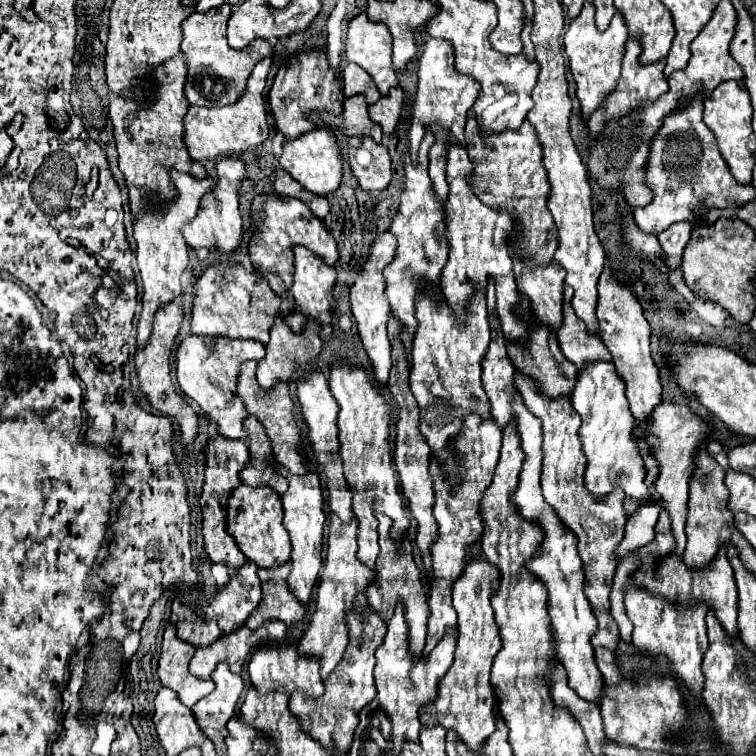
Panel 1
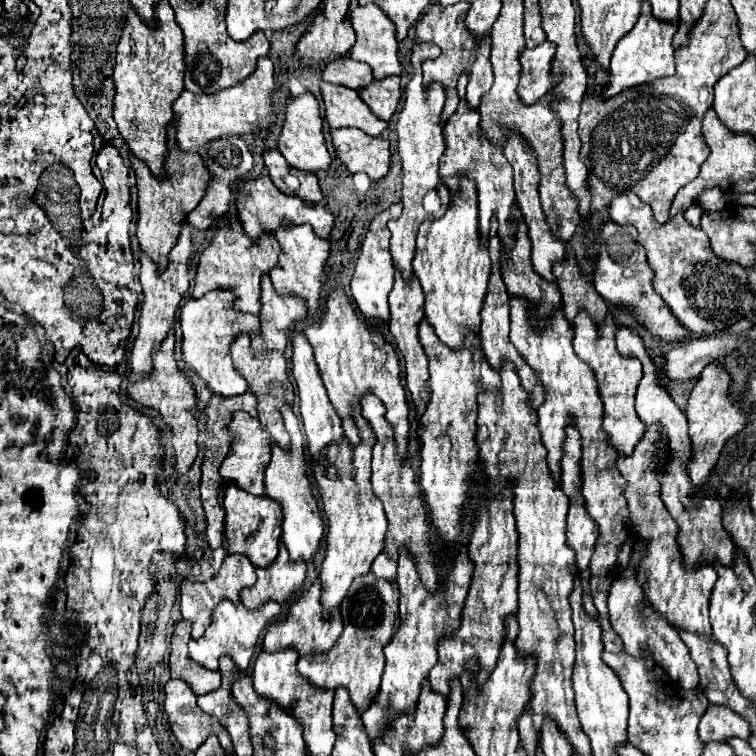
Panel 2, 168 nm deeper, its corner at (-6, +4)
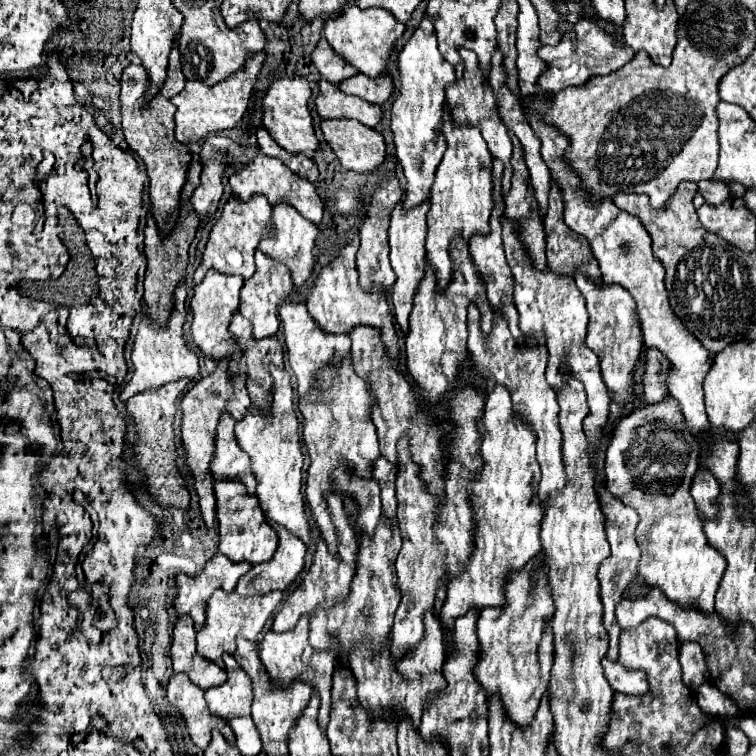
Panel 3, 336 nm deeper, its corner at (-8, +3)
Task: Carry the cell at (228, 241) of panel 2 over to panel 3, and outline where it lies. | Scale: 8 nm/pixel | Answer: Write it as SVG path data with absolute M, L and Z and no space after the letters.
M256 194L246 202L242 202L238 196L228 200L222 210L222 216L216 220L216 224L210 230L210 238L208 238L204 254L202 254L202 262L194 272L194 282L200 284L206 270L210 270L210 268L214 268L222 274L240 274L242 278L250 278L256 270L254 250L256 250L258 242L270 234L270 214L272 214L272 206L268 204L266 196Z

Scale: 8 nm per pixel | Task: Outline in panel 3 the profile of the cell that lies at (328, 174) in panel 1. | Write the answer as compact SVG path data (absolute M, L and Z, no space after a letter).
M302 76L276 78L264 94L262 122L270 130L272 138L282 148L286 148L288 152L312 154L318 148L318 140L316 140L316 134L314 134L314 126L312 126L312 116L310 116L310 110L308 110L308 98L310 98L310 84Z

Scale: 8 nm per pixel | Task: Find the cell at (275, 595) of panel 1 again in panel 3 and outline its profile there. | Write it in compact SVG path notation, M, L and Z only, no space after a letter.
M268 522L274 532L278 534L278 546L272 556L272 560L264 564L252 566L236 586L236 592L240 596L252 596L252 594L266 594L272 590L286 590L296 576L300 574L304 566L306 556L306 544L288 532L286 528Z

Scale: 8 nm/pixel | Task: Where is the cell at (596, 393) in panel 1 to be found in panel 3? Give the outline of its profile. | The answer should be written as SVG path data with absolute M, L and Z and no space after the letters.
M578 272L574 276L574 280L576 280L582 296L586 298L586 308L590 314L586 344L600 358L600 374L612 394L610 422L616 426L620 422L624 410L634 408L634 404L636 404L636 396L632 390L632 386L634 386L632 372L634 372L634 366L640 358L640 350L644 344L642 342L644 336L640 332L640 320L636 320L636 302L620 286L614 286L614 284L610 286L610 284L602 282L600 288L596 288L596 284L592 284L592 280L588 280L588 276L584 276L584 272Z

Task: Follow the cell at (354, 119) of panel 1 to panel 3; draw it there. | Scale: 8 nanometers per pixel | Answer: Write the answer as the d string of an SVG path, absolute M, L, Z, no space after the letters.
M320 80L318 88L320 88L320 94L316 96L314 104L320 118L356 118L368 128L374 128L380 122L382 118L380 106L370 104L356 96L344 94L328 80Z

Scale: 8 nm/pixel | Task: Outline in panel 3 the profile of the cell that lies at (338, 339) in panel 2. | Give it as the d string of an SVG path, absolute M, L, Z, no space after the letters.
M358 234L338 252L338 256L322 268L322 272L316 276L312 290L306 294L306 306L310 316L322 326L322 330L330 334L340 334L340 332L350 332L358 324L368 324L378 330L382 330L382 340L390 352L390 358L398 356L398 334L394 326L394 318L388 306L388 296L386 292L364 292L358 284L358 272L356 272L356 262L354 254L358 250Z

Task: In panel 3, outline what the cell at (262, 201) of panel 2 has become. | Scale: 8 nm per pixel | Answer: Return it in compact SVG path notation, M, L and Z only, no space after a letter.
M258 154L250 164L246 164L242 170L238 170L238 172L234 172L230 176L230 186L232 186L234 194L238 194L242 200L248 200L252 194L264 194L270 204L276 204L280 200L292 204L302 216L306 216L314 224L318 224L322 220L324 206L322 206L320 196L316 194L314 184L304 180L304 178L300 178L300 176L296 176L290 168L286 168L280 160L276 160L272 156Z

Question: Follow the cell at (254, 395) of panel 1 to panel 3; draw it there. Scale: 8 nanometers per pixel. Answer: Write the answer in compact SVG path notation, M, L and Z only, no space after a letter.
M236 312L236 316L232 318L232 324L230 324L230 332L244 348L248 394L256 406L266 408L270 402L270 388L272 388L272 376L268 372L268 366L276 364L282 368L284 352L282 352L282 346L276 336L256 340L250 334L250 330L252 330L250 320L246 320L244 316L240 316L240 312Z

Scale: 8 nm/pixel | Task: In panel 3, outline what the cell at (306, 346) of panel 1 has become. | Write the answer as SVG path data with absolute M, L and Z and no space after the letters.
M260 250L254 252L254 258L256 258L256 272L252 280L246 280L240 290L240 312L252 322L254 338L268 338L276 334L276 310L284 300L288 300L288 296L294 290L294 284L284 264L276 264L276 260L268 260L268 256L264 256L264 252Z

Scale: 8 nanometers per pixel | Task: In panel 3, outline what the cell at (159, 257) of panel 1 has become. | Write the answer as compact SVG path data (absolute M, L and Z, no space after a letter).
M180 284L176 288L176 306L174 306L174 310L170 314L170 320L168 320L168 326L164 330L160 330L156 324L148 322L146 312L144 312L138 336L134 340L134 350L132 350L134 372L132 372L130 382L120 392L122 402L126 402L128 398L132 398L138 392L160 388L160 386L164 386L168 382L176 382L180 378L194 380L194 376L198 376L198 372L200 372L198 356L190 348L186 348L186 340L182 336L184 322L186 322L186 288L184 288L184 284Z

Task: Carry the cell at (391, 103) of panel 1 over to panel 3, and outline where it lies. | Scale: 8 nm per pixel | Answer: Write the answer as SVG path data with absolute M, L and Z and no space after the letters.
M356 74L356 76L340 82L338 88L342 92L346 92L346 94L364 98L366 102L384 104L390 98L390 94L392 94L392 80L386 74L384 76L376 76L376 78L370 78L370 76L364 76L364 74Z

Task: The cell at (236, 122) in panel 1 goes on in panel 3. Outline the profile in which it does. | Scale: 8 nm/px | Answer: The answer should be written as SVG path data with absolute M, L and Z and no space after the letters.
M256 52L248 56L248 64L244 64L242 72L234 72L228 76L228 80L222 80L216 86L206 86L200 80L186 80L184 90L174 96L170 102L176 106L176 140L184 144L198 144L202 142L210 132L220 132L226 128L234 128L240 118L244 116L248 108L248 100L252 94L252 86L256 82L256 76L262 68L262 62L266 58L264 52Z

